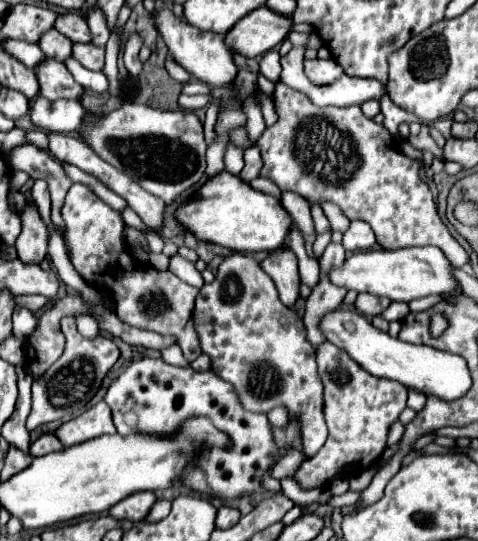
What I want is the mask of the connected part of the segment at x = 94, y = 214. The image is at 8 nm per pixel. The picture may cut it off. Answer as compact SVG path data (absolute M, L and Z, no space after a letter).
M72 184L62 206L62 218L66 222L64 244L68 248L76 272L90 286L112 292L112 300L116 302L116 316L124 324L130 324L134 328L176 336L184 358L188 362L198 358L200 344L192 328L192 308L198 290L176 278L170 270L160 272L154 266L140 264L136 258L132 258L132 254L122 248L124 222L120 218L120 212L112 210L84 184Z

